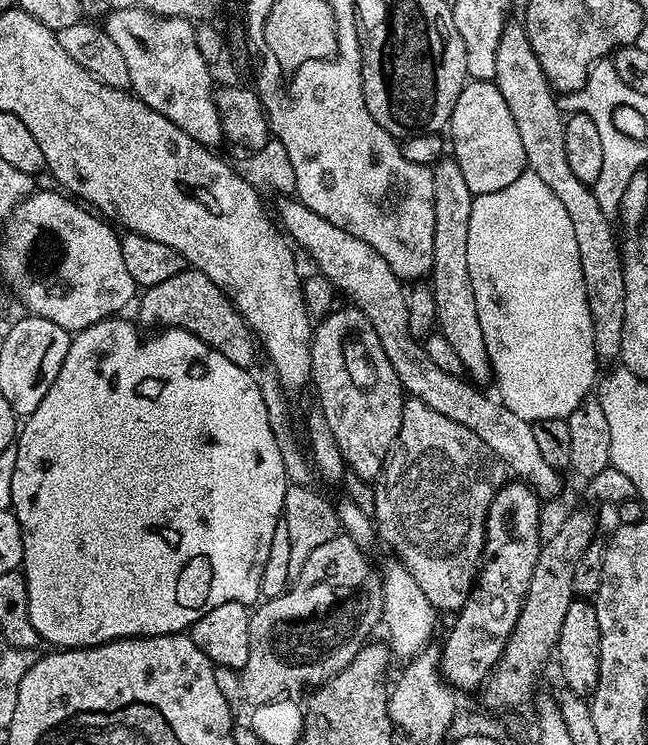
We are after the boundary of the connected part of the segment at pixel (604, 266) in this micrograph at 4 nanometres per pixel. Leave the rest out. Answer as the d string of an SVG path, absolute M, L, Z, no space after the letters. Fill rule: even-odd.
M512 18L505 23L504 33L498 44L498 70L494 81L496 89L506 98L514 122L518 122L518 134L522 134L522 146L526 150L527 167L566 206L570 222L574 222L574 238L578 238L578 254L582 262L582 278L588 291L590 318L594 330L594 350L597 361L615 361L622 346L622 326L626 314L626 282L622 248L616 245L612 233L612 220L598 206L595 191L574 176L566 158L564 137L565 117L558 103L557 93L549 84L542 66L532 49L523 19Z

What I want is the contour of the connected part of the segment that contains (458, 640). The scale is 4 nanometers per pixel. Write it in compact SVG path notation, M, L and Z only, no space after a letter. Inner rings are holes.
M515 482L516 484L508 484L505 488L497 487L495 489L492 501L488 507L488 513L486 514L486 522L484 523L484 554L482 557L482 563L480 571L476 578L476 583L473 587L472 593L468 595L468 601L466 601L462 607L460 607L456 620L452 624L452 629L448 632L448 641L444 644L444 652L440 656L440 670L444 679L448 682L453 689L459 690L459 688L472 688L475 684L483 685L487 681L491 671L495 668L497 662L500 661L501 656L504 654L504 647L506 642L510 638L510 634L516 626L516 619L520 617L520 610L522 607L522 594L528 591L528 583L532 578L532 571L534 570L534 562L538 558L540 553L540 546L542 543L542 535L540 536L540 504L542 504L541 497L537 496L527 484L523 482Z

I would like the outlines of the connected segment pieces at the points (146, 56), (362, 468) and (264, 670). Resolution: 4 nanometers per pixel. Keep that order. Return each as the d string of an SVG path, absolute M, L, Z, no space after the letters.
M113 8L102 21L104 33L114 38L130 70L130 88L144 104L170 118L190 138L205 146L223 141L224 127L216 108L213 69L202 58L196 46L196 24L183 16L164 20L145 8Z
M347 306L337 307L315 325L312 334L312 375L311 387L316 387L316 396L320 399L318 408L326 416L330 431L334 434L338 450L344 463L358 478L372 482L384 469L384 459L392 449L392 443L398 438L398 430L402 426L402 410L406 393L400 387L400 379L390 366L390 358L386 358L386 350L372 329L372 323L359 308Z
M337 534L330 538L330 542L322 542L322 546L310 550L310 558L306 558L302 574L291 581L282 595L264 600L249 615L250 654L246 658L246 666L240 672L239 695L245 696L250 705L285 699L289 694L294 694L290 692L300 692L307 684L319 686L342 671L360 653L371 637L368 635L372 627L375 624L377 626L378 618L383 614L383 598L380 594L374 595L372 600L373 613L360 608L360 587L368 580L368 560L364 556L367 556L365 549L359 548L348 535Z

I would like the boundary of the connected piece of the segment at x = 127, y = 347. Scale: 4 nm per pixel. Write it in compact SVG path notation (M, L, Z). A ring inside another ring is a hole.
M107 318L99 320L89 328L83 328L72 336L72 345L62 362L62 370L58 370L58 378L46 390L46 398L38 402L38 406L23 421L18 432L18 439L14 444L16 452L16 465L12 468L12 501L10 507L16 513L20 529L22 530L22 542L24 543L24 563L22 571L24 581L28 584L28 614L27 623L32 623L32 628L44 640L49 640L52 646L63 650L66 648L91 648L94 644L104 644L107 640L122 640L134 636L168 636L172 632L184 632L191 629L214 606L222 606L222 602L238 602L249 606L255 605L261 599L260 583L262 582L262 566L266 566L266 554L270 554L270 542L274 542L274 530L282 523L284 499L286 490L290 486L290 479L285 464L285 449L280 449L281 441L277 439L271 428L270 418L267 416L266 402L263 401L257 377L242 366L236 366L218 350L214 350L206 342L202 342L194 334L187 332L185 328L165 327L161 336L152 336L140 344L140 336L136 328L128 320L122 318Z

